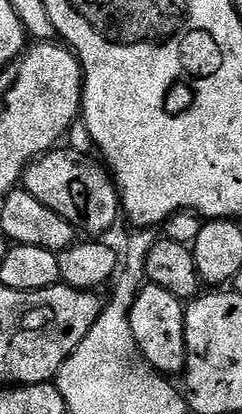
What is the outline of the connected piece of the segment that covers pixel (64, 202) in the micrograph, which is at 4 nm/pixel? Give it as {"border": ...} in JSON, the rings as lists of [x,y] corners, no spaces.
{"border":[[[56,146],[32,160],[23,171],[21,188],[91,238],[102,237],[102,232],[109,231],[121,216],[119,190],[110,171],[94,155],[77,153],[68,146]]]}

